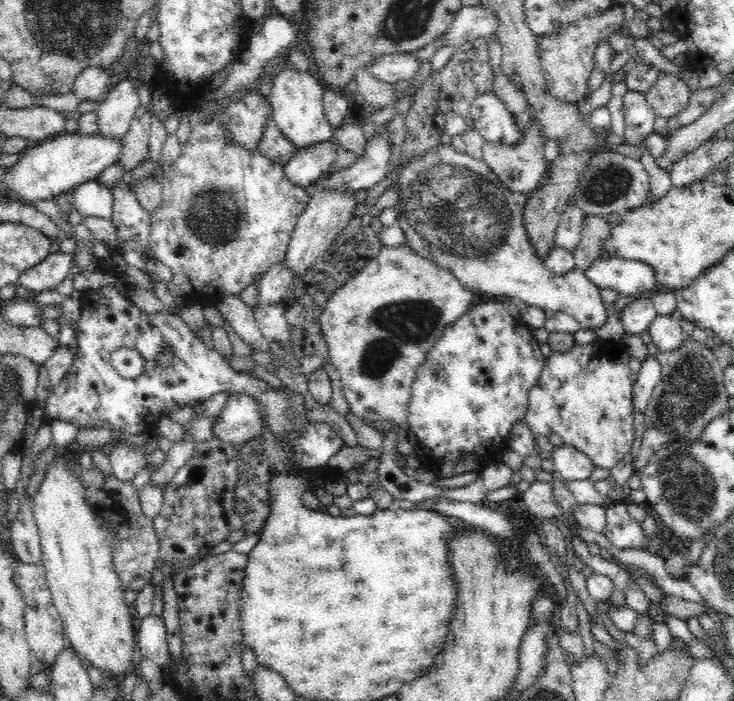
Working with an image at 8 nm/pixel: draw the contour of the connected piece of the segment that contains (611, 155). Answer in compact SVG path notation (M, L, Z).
M600 151L585 166L578 179L575 201L587 216L599 219L613 212L623 212L646 204L650 192L650 178L640 160L625 156L620 152Z

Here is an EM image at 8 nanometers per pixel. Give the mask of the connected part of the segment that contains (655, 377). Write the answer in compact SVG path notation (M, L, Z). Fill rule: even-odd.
M647 357L635 374L632 384L632 411L642 413L653 393L653 388L660 382L662 376L661 365L656 357Z

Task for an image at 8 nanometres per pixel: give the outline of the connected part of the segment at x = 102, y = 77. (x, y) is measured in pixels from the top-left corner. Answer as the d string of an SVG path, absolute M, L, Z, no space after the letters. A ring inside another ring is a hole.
M88 66L75 78L72 92L81 102L98 101L108 93L115 78L112 71L99 66Z

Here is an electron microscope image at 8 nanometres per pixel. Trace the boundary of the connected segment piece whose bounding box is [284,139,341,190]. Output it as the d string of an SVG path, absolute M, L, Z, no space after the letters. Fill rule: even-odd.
M335 140L320 142L310 148L297 150L296 154L284 165L288 182L311 190L314 182L328 171L336 158L340 144Z

